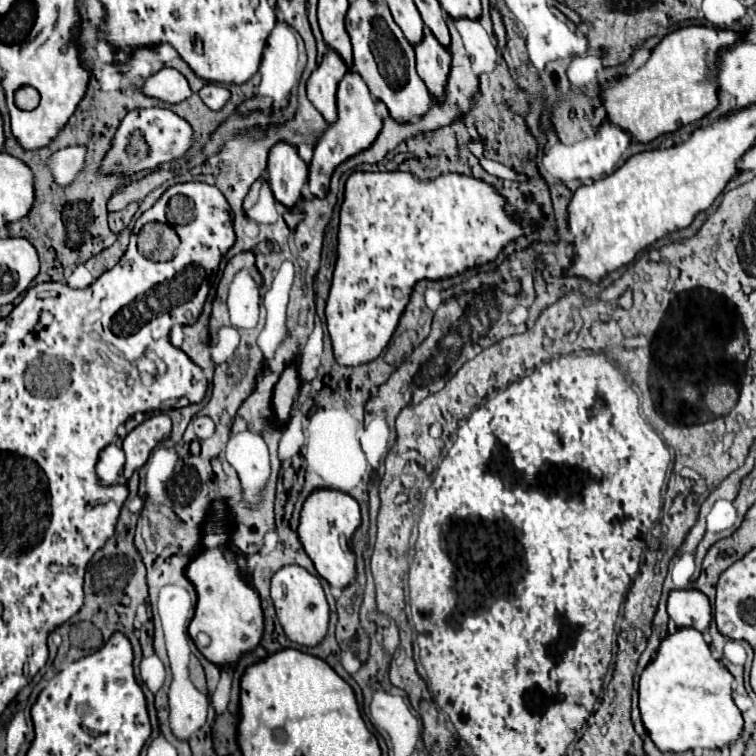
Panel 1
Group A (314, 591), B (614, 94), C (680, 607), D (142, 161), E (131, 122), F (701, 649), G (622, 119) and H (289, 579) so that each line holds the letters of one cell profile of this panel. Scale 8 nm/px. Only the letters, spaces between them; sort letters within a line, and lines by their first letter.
A H
B G
C
D E
F

